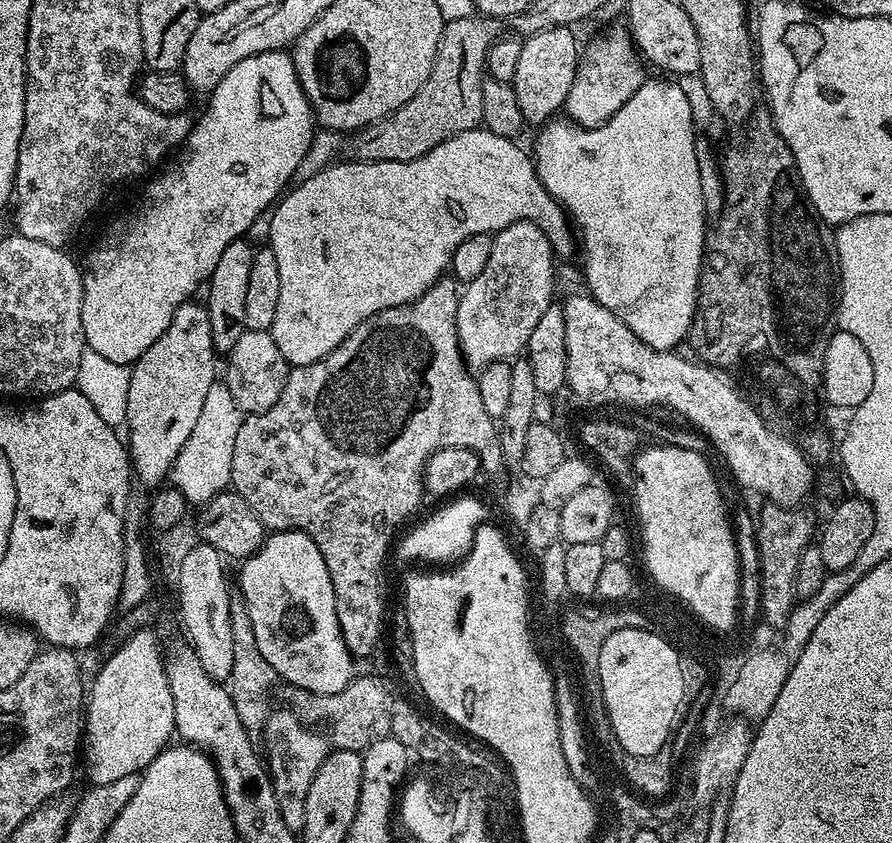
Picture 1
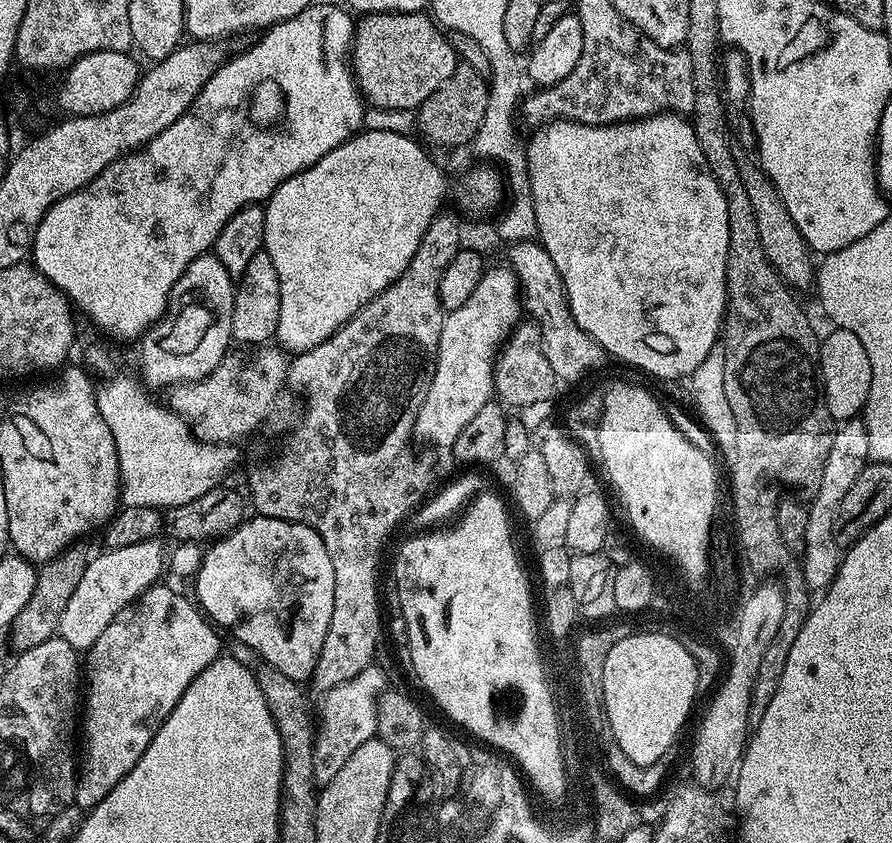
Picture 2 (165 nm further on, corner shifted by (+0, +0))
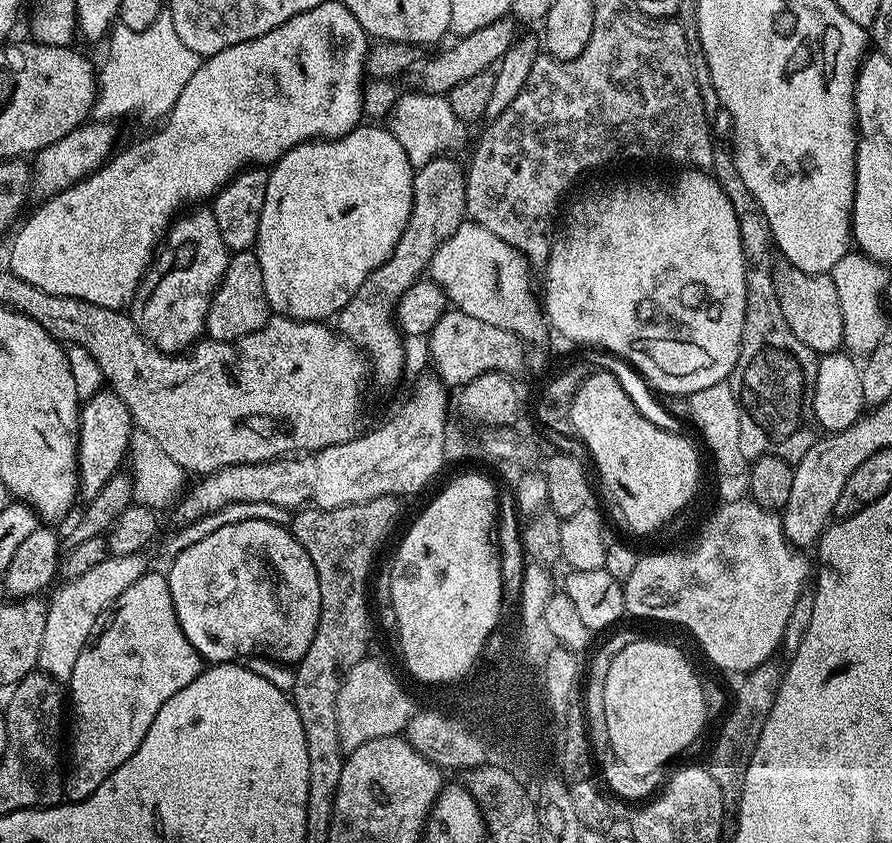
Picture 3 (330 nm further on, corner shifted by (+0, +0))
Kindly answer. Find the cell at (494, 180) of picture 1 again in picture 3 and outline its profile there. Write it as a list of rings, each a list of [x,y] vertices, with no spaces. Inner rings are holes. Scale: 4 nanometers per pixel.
[[[357,126],[351,132],[341,135],[338,140],[313,140],[307,144],[294,146],[281,160],[271,165],[266,186],[266,202],[262,202],[262,218],[258,222],[258,234],[254,251],[258,262],[262,266],[262,286],[266,286],[266,298],[269,309],[275,315],[289,316],[292,320],[319,320],[327,321],[327,316],[335,317],[354,298],[358,286],[366,282],[366,278],[382,264],[386,262],[398,242],[398,238],[406,230],[406,222],[410,218],[412,209],[412,178],[414,167],[409,162],[406,151],[401,143],[394,138],[394,134],[387,127],[364,128]]]

